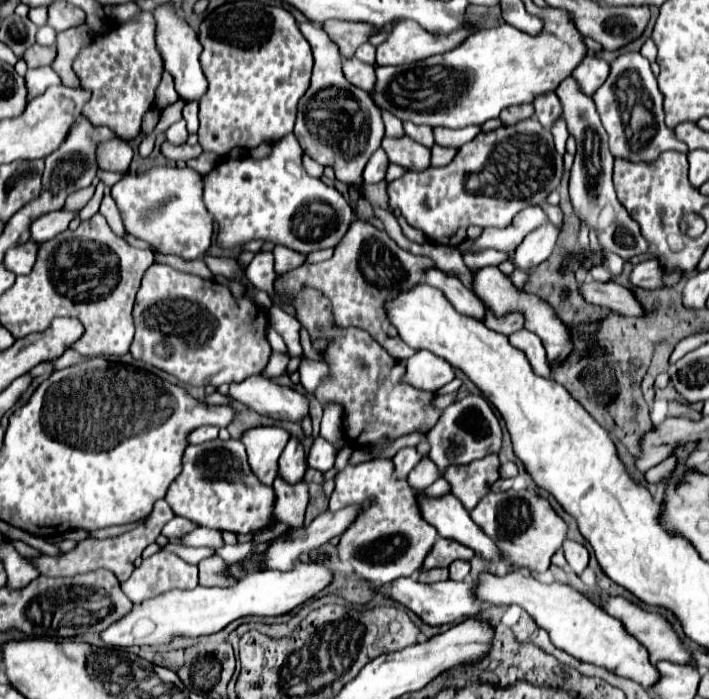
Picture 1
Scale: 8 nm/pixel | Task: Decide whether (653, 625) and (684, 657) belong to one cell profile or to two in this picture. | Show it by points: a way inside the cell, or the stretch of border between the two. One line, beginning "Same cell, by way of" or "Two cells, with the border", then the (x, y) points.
Same cell, by way of (664, 641)

